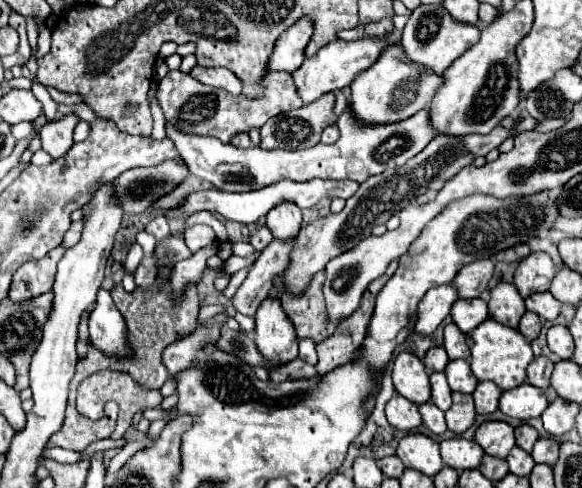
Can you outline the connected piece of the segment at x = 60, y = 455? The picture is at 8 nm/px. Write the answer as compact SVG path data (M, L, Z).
M53 447L53 449L45 449L43 457L53 459L57 463L75 463L75 461L81 459L81 453L69 451L69 449L63 449L63 447Z

